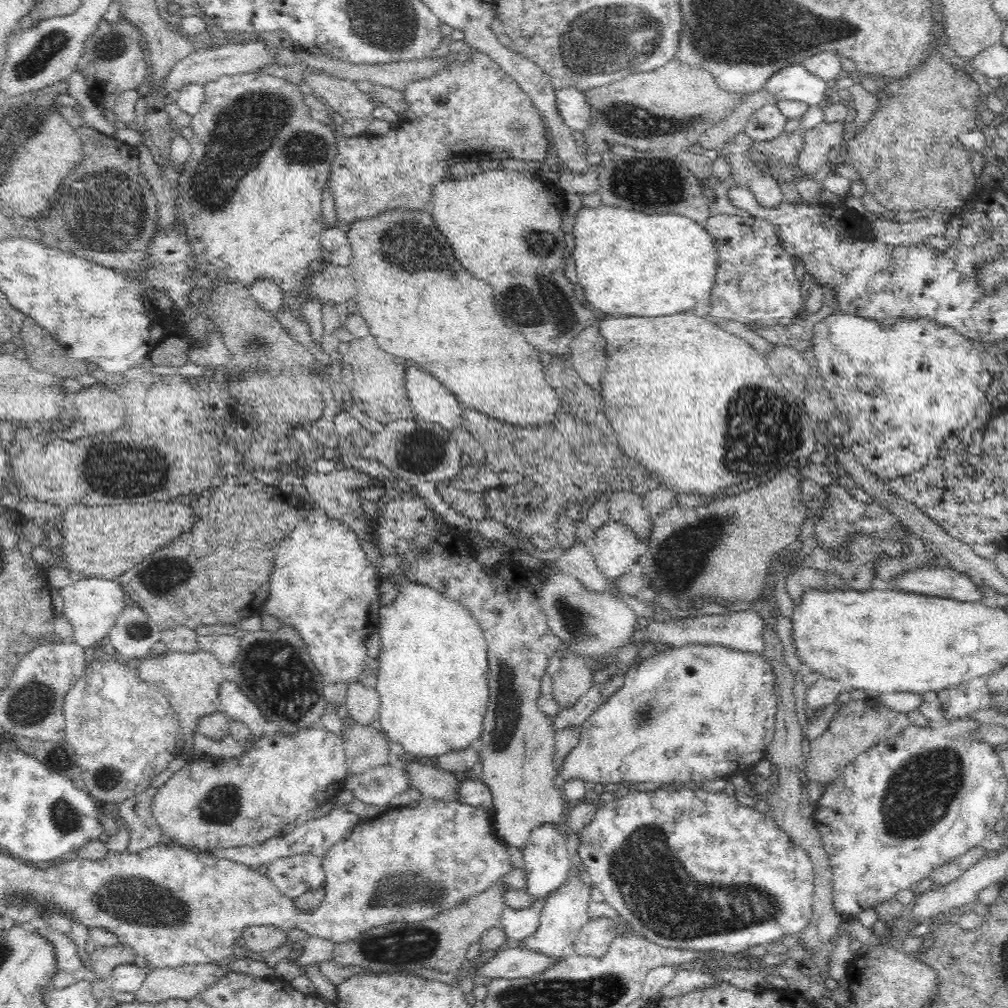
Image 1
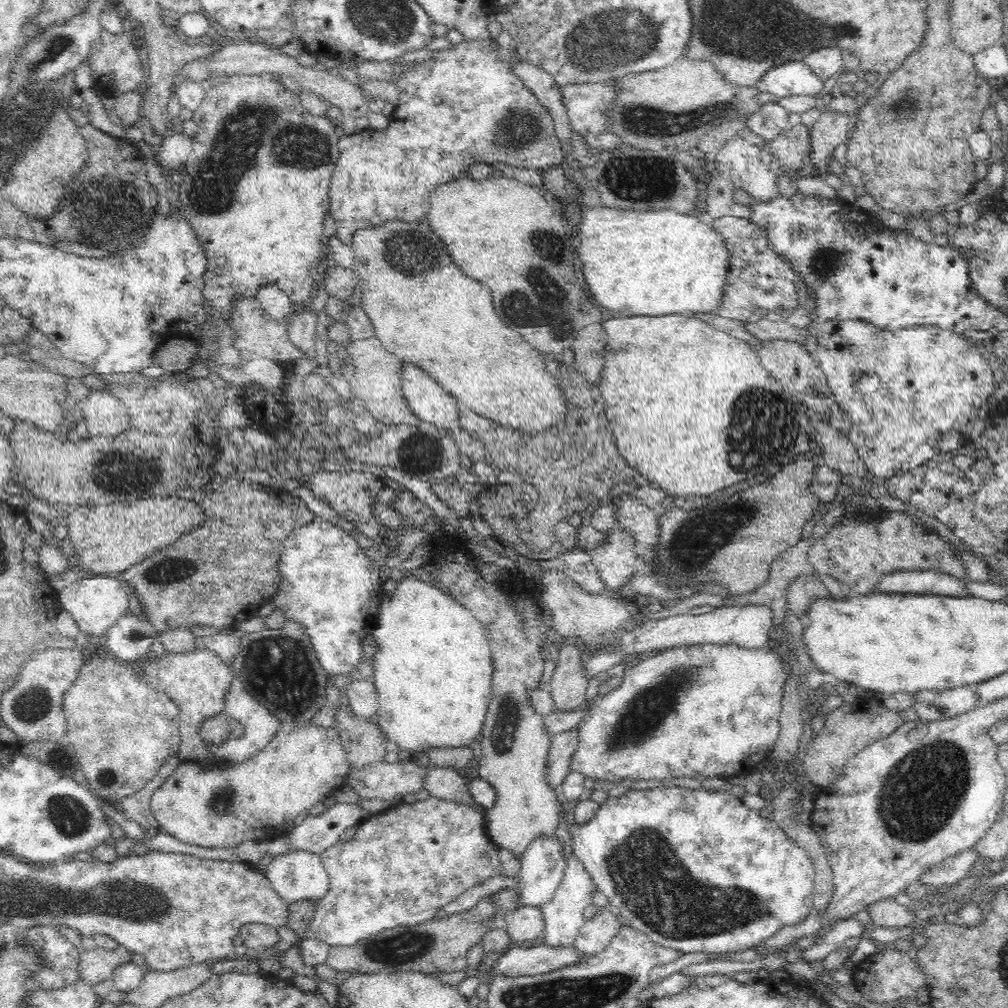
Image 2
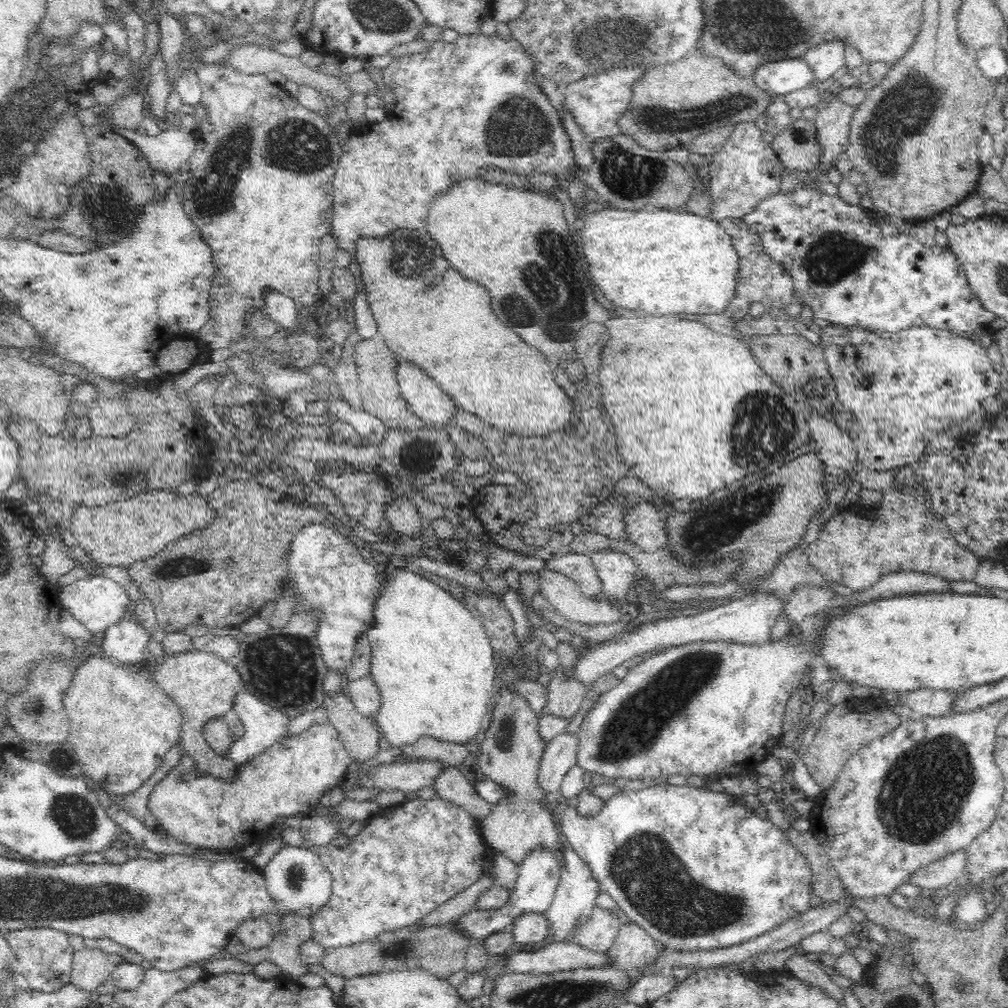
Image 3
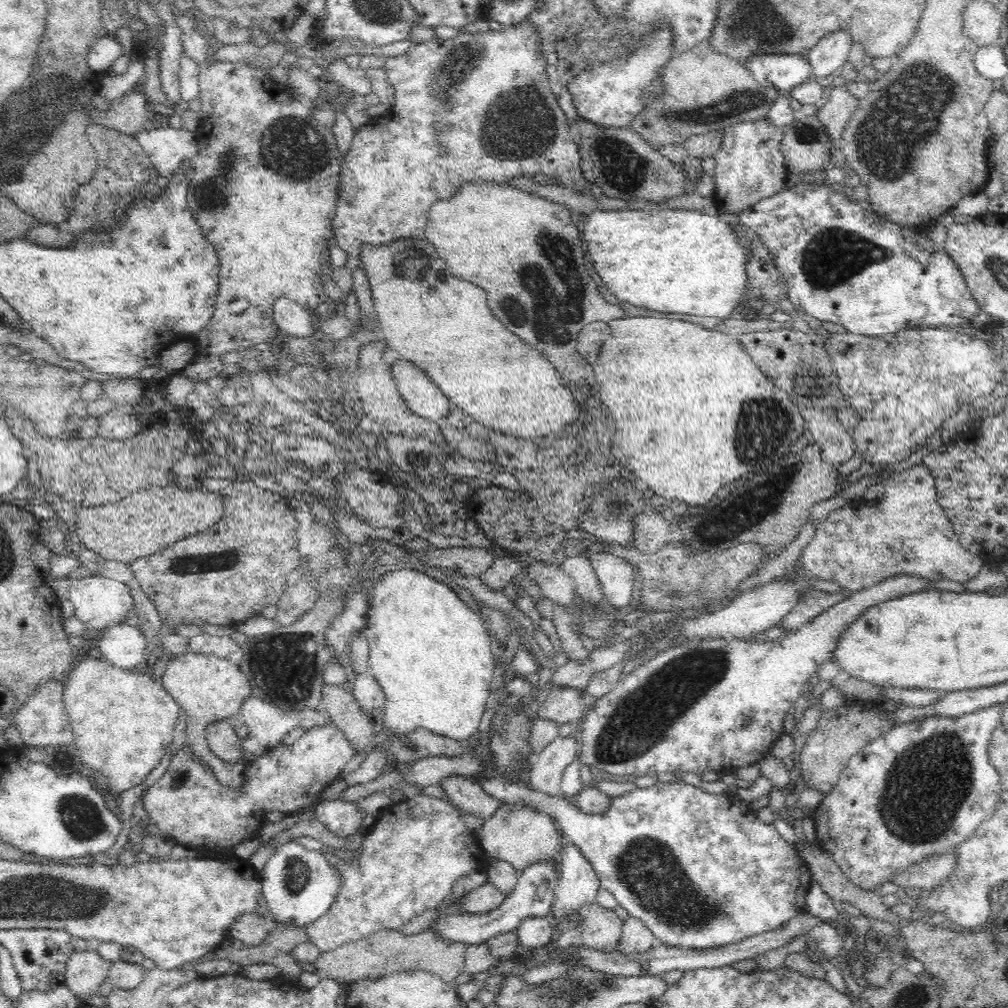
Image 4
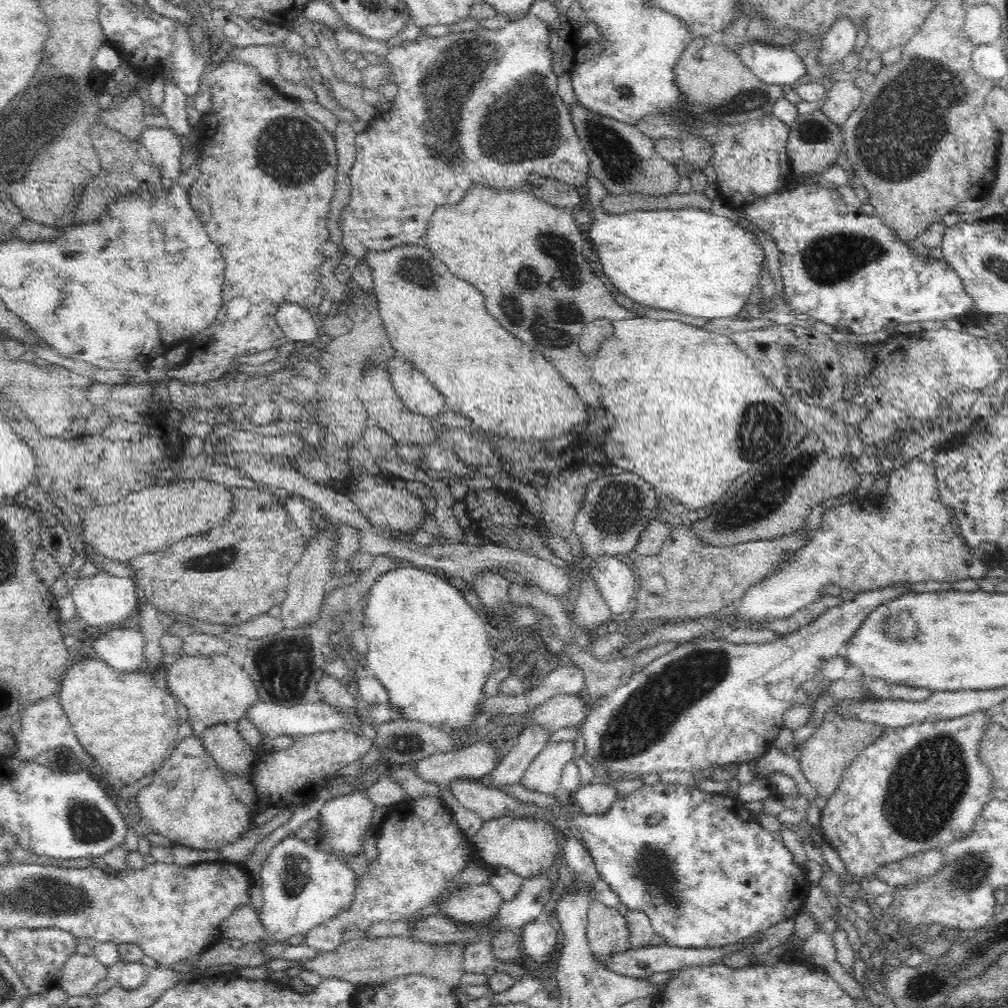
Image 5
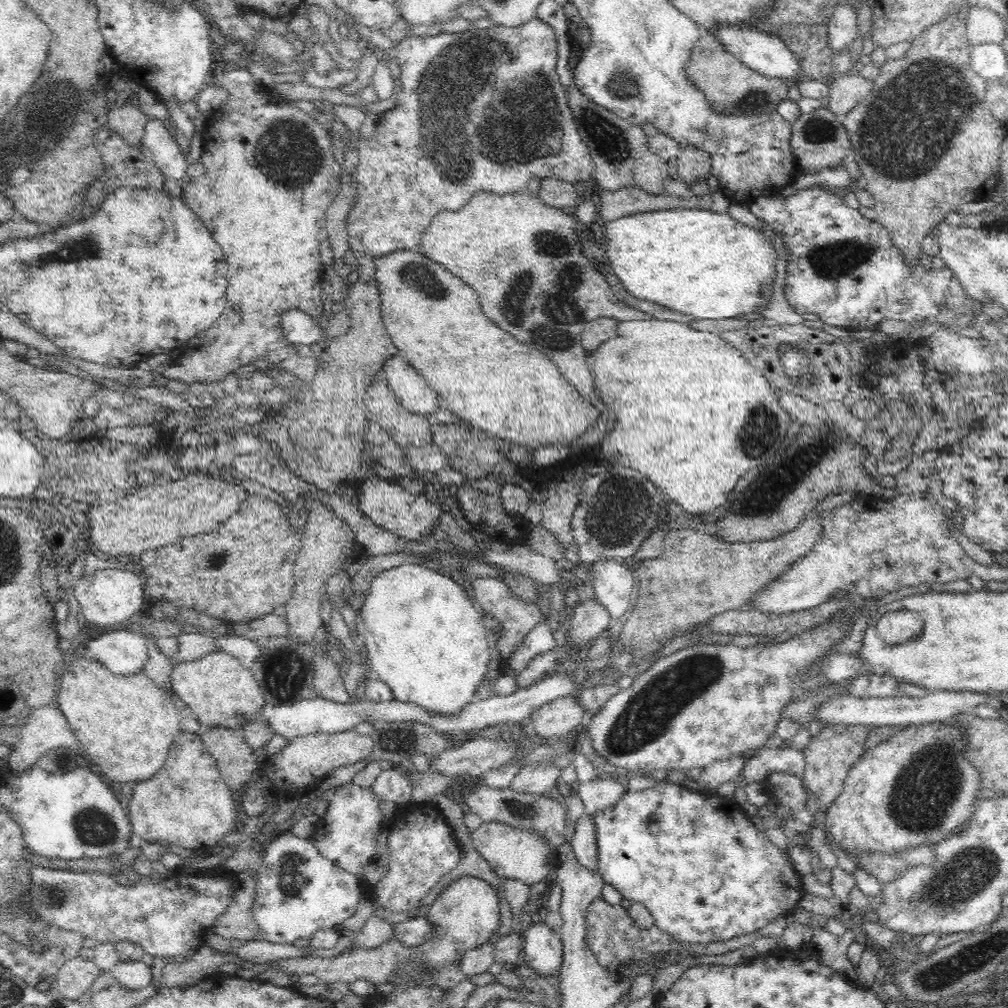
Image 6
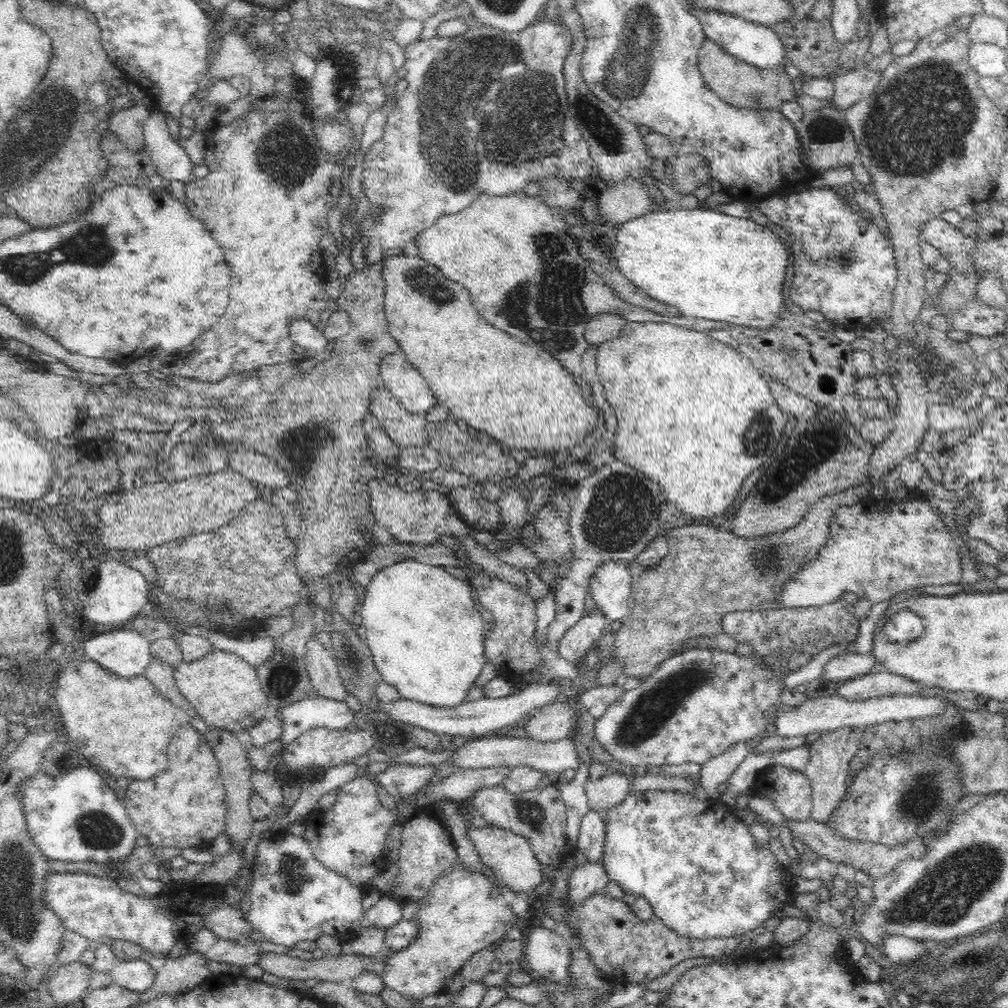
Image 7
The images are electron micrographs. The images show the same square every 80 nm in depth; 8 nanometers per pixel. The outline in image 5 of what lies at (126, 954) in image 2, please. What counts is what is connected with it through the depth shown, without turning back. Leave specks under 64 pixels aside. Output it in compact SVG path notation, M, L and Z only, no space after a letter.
M76 953L64 964L57 985L69 997L92 995L94 986L107 977L107 970L96 956L81 956Z

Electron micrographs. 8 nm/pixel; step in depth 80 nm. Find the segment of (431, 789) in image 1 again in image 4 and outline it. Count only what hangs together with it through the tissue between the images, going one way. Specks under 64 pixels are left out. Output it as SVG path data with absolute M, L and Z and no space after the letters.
M464 775L447 776L440 785L451 803L482 819L492 816L500 805L506 803L499 798L492 798L478 783Z

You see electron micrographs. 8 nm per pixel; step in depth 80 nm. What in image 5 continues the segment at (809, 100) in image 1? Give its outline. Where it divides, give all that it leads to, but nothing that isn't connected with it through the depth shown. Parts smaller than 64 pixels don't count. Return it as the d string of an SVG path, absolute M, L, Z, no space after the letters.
M750 42L738 48L738 56L762 82L790 86L806 74L806 65L792 48L783 45Z

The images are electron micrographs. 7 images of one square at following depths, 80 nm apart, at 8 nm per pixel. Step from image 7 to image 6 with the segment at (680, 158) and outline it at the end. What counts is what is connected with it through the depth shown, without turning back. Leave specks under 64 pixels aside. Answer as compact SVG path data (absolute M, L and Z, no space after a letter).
M686 145L677 156L678 180L692 186L700 177L706 178L711 172L711 160L712 155L708 151Z

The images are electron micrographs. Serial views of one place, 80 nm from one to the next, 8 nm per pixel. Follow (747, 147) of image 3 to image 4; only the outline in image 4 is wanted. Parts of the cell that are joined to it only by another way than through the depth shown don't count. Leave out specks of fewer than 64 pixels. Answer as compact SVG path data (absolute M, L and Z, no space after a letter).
M765 117L757 121L736 123L722 129L722 144L720 150L713 156L714 200L717 202L718 212L739 215L748 206L785 189L788 170L779 149L784 131L784 126L776 128Z

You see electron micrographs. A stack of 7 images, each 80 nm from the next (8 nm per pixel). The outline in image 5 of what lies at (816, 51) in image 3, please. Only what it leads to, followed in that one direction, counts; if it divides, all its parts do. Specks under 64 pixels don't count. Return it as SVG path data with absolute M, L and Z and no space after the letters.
M845 16L834 22L823 36L818 61L822 66L832 66L840 63L854 48L854 41L858 33L855 24Z

